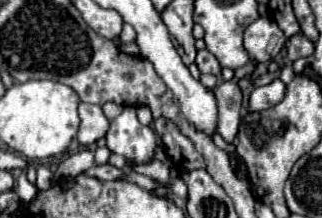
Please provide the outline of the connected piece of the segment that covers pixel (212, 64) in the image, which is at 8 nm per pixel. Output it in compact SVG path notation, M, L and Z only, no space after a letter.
M200 50L200 52L198 52L196 64L198 64L198 68L200 68L202 74L214 74L214 76L220 76L220 72L222 72L222 66L218 64L218 60L216 60L208 50Z

